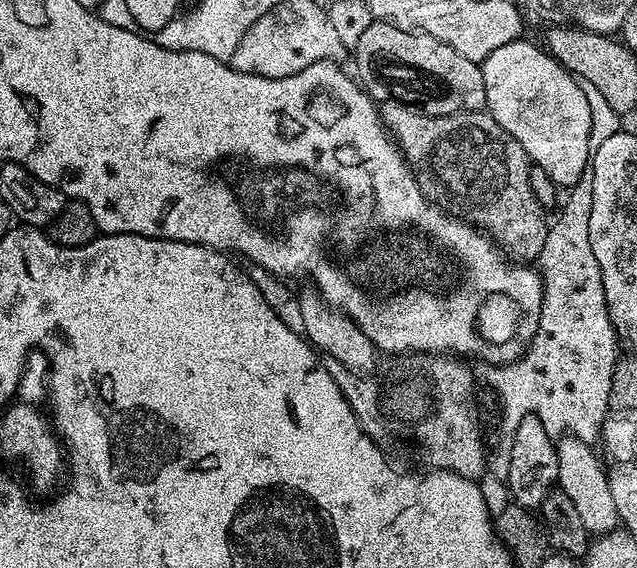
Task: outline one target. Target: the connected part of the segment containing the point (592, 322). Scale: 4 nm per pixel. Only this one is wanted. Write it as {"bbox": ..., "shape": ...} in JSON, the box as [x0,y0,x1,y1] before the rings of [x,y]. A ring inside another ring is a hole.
{"bbox":[502,171,618,444],"shape":[[[585,171],[581,182],[567,189],[566,200],[559,207],[560,215],[548,228],[546,242],[538,259],[540,281],[544,283],[544,299],[540,305],[540,319],[536,335],[524,351],[514,370],[506,375],[508,395],[502,405],[509,427],[515,428],[524,414],[536,414],[551,436],[572,435],[592,444],[597,441],[601,426],[610,410],[612,377],[616,371],[618,339],[612,322],[608,319],[602,272],[590,248],[590,210],[592,205],[591,171]]]}

